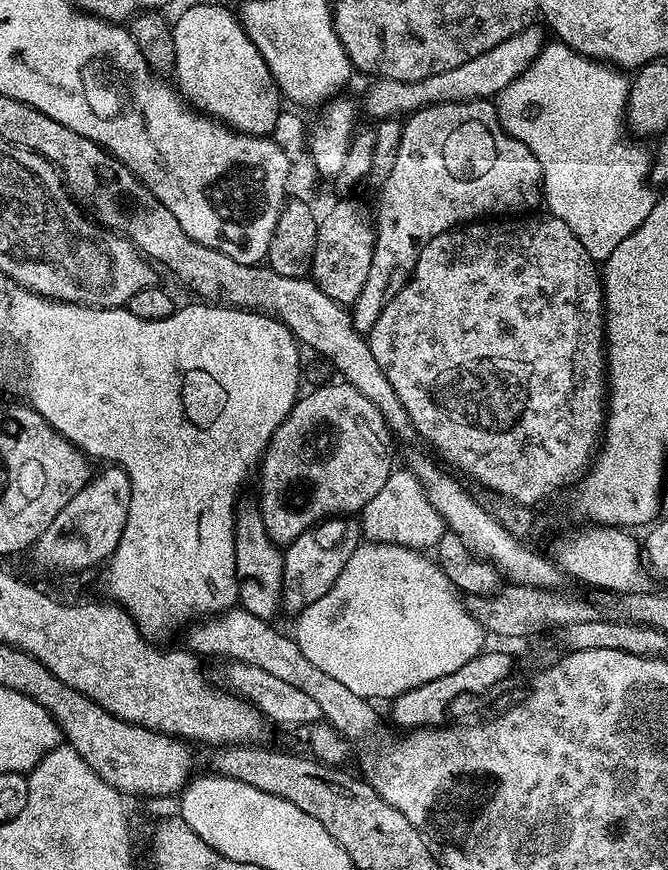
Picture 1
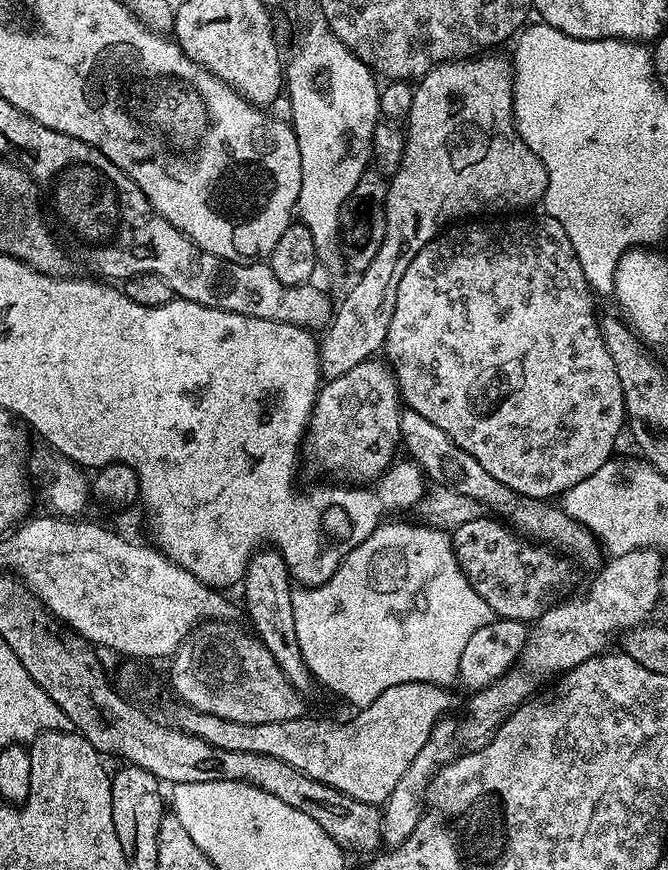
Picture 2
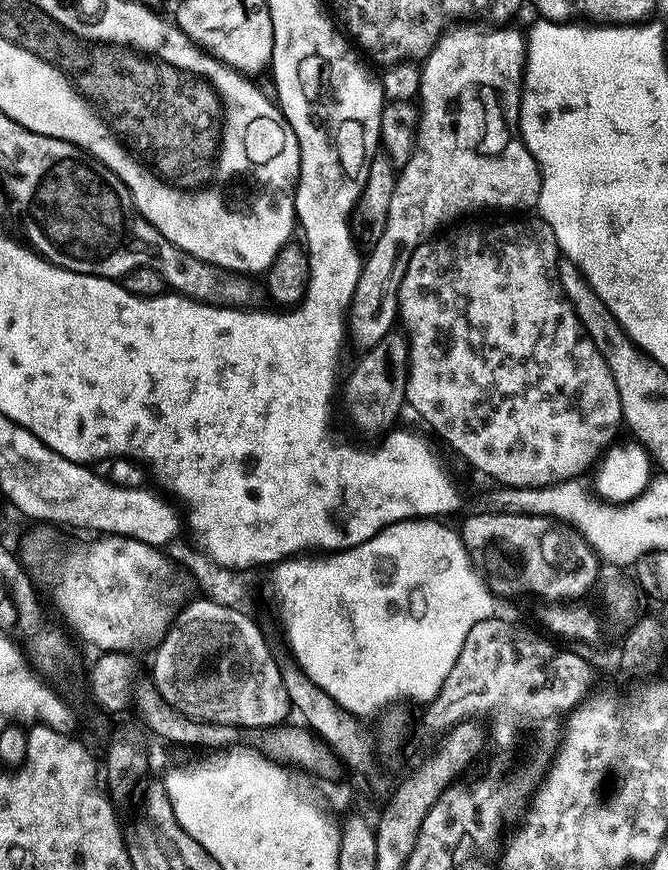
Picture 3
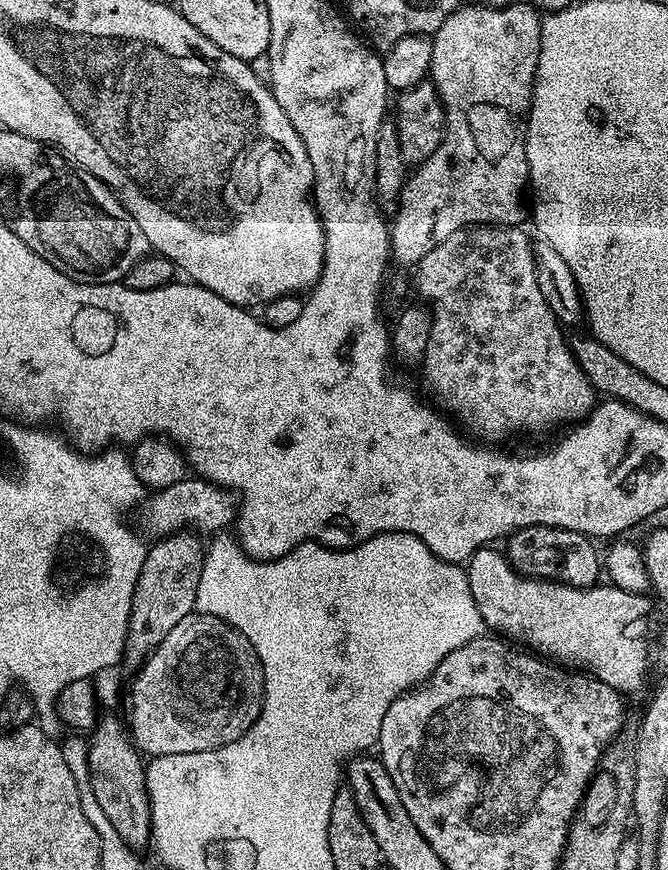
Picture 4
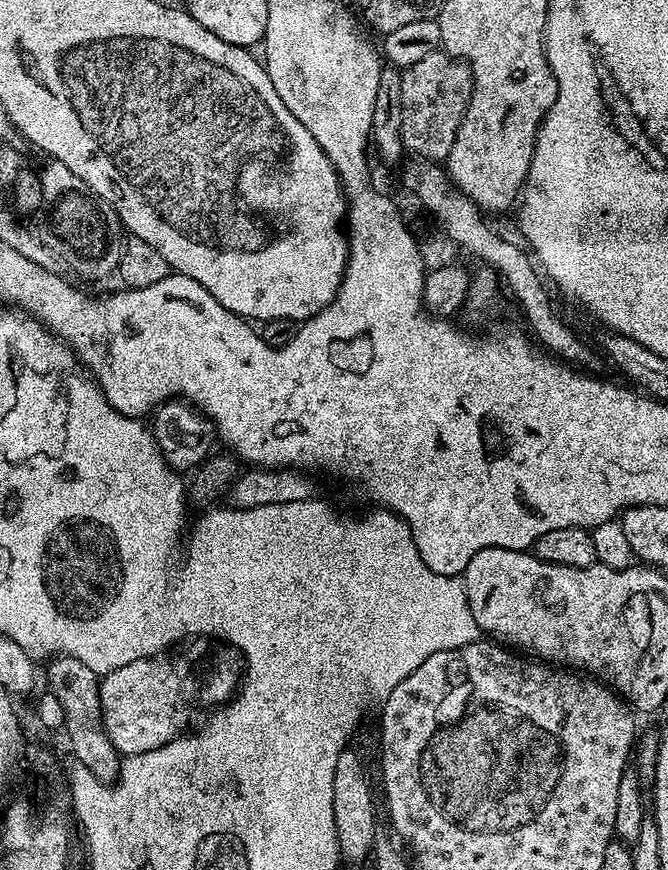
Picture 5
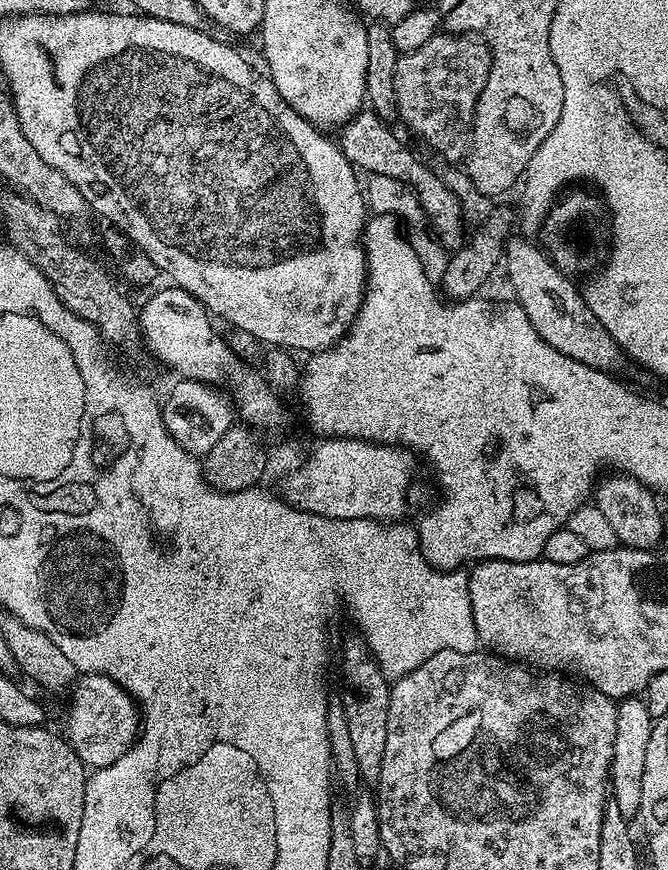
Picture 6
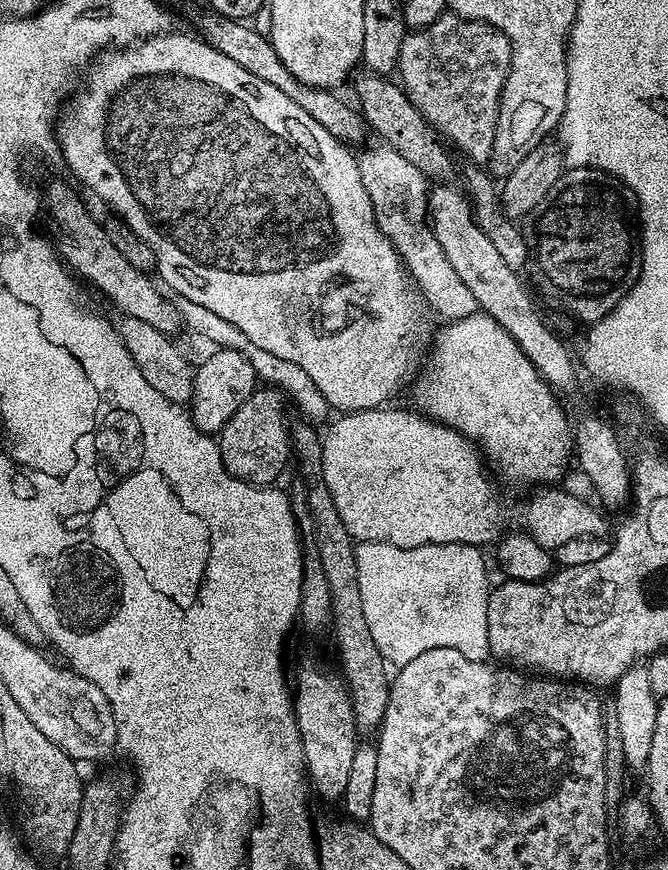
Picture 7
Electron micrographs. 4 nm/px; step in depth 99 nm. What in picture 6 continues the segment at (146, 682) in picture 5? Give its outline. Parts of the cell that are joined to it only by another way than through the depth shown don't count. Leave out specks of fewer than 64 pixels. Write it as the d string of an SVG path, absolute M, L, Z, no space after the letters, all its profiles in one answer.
M92 674L81 675L71 685L66 739L78 759L89 769L95 770L110 766L136 743L142 727L142 717L137 701L133 700L118 682L103 674L88 675Z

